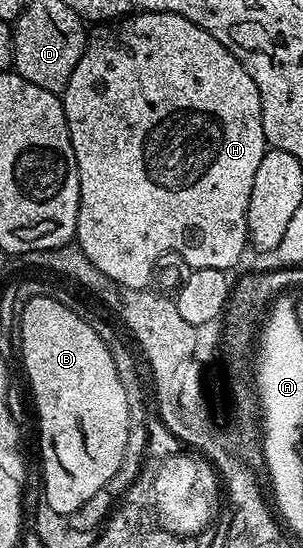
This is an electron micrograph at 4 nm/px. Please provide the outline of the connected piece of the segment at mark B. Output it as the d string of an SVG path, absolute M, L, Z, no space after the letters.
M30 300L20 312L18 326L19 323L20 354L36 397L36 414L40 417L40 454L44 457L42 498L54 512L69 514L82 508L82 504L118 472L118 464L122 464L128 435L126 392L106 346L96 342L96 334L92 334L84 322L76 322L64 306Z

